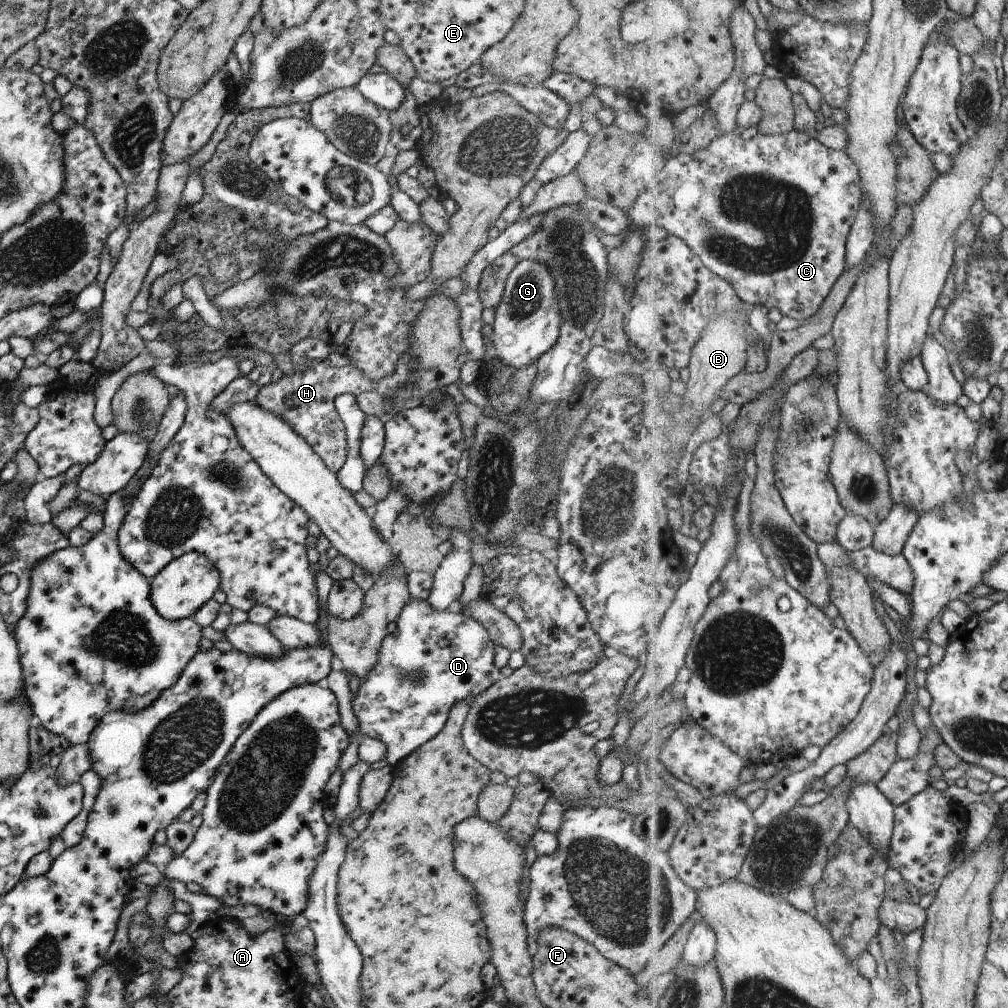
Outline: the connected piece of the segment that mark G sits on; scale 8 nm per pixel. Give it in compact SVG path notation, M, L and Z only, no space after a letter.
M518 260L506 278L501 300L495 306L490 336L495 356L513 369L535 363L540 354L555 344L561 319L549 269L534 260Z

